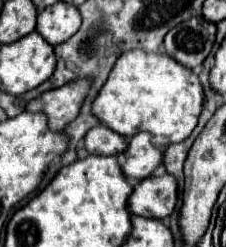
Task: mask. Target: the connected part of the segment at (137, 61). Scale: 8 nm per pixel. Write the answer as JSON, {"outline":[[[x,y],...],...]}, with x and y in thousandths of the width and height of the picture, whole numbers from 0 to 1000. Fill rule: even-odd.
{"outline":[[[584,198],[522,231],[478,328],[407,409],[407,466],[558,563],[602,530],[655,530],[673,579],[699,603],[735,603],[761,579],[814,571],[850,538],[876,498],[894,393],[903,377],[876,304],[850,279],[796,263],[735,215]]]}

